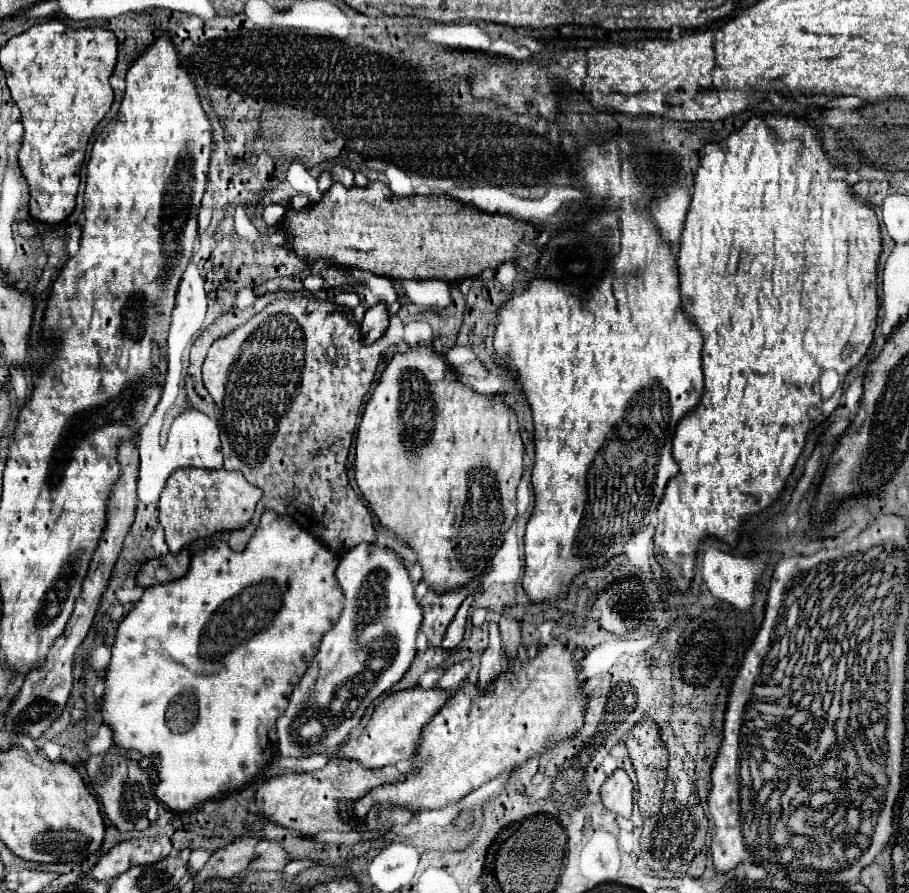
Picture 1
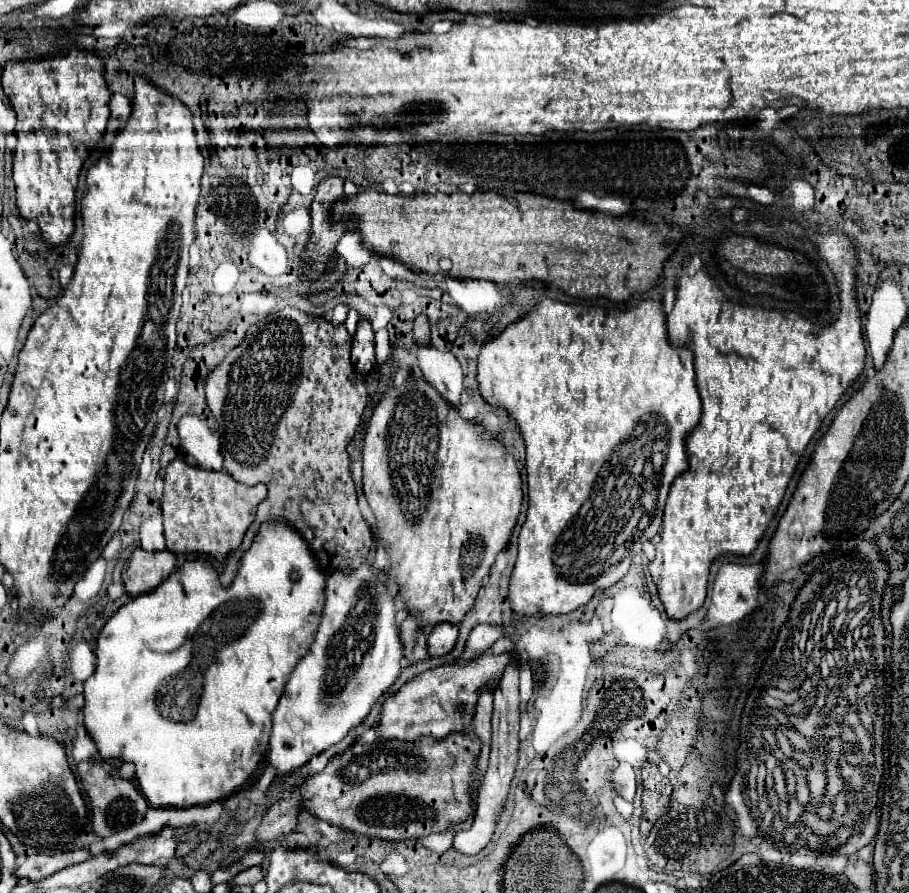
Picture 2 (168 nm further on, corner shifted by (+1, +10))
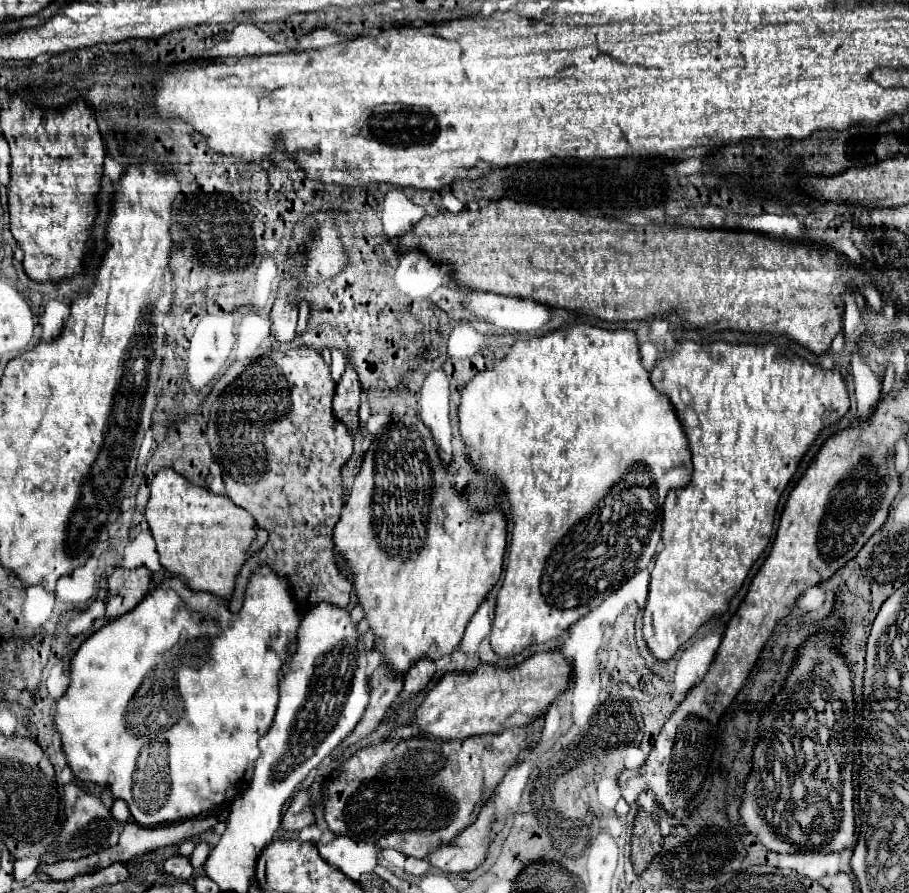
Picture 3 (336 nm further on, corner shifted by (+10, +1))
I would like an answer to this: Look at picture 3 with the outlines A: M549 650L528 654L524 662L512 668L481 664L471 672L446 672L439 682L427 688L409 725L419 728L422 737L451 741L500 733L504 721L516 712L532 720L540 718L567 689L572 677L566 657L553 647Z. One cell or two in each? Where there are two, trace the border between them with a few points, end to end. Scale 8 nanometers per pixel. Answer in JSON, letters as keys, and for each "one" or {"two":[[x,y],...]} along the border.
{"A":"one"}

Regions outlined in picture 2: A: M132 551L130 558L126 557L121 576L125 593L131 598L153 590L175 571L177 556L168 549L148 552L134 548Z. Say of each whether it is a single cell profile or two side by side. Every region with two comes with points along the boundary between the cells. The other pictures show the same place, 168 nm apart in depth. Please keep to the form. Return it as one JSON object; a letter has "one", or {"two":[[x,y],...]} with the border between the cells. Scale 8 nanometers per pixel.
{"A":"one"}

